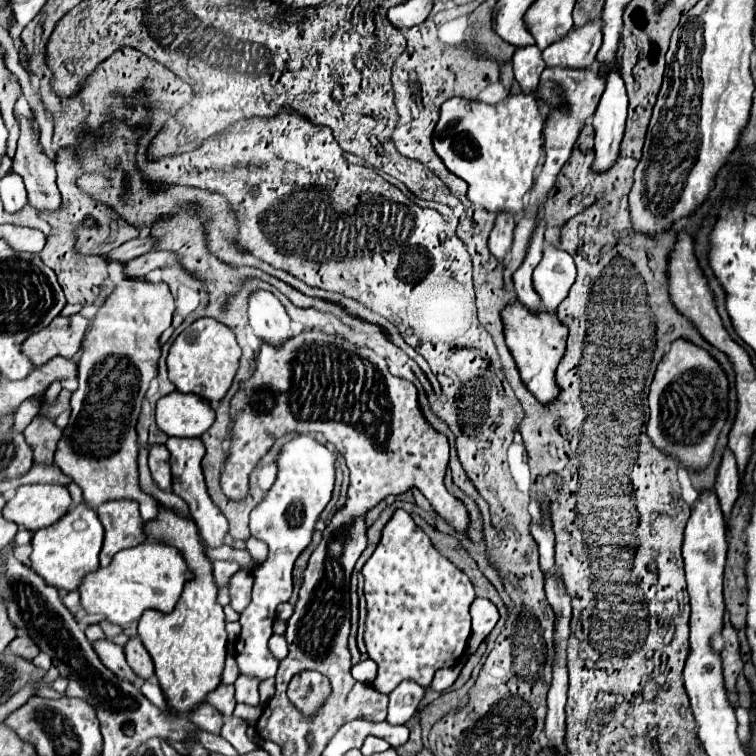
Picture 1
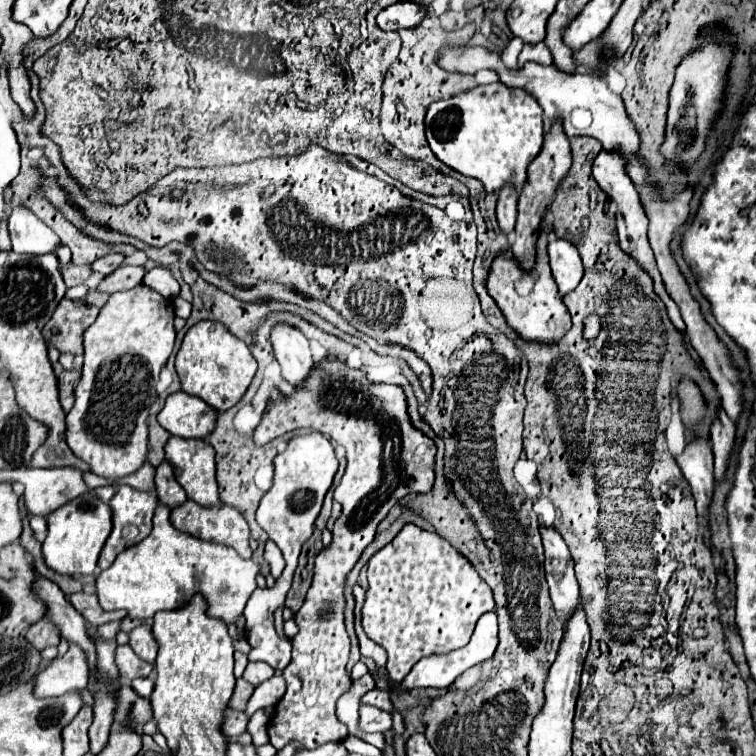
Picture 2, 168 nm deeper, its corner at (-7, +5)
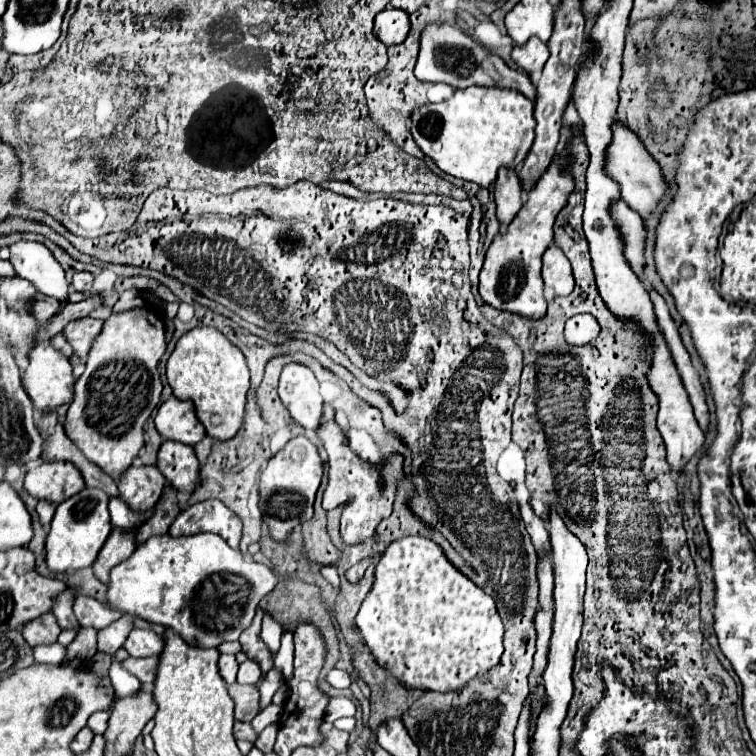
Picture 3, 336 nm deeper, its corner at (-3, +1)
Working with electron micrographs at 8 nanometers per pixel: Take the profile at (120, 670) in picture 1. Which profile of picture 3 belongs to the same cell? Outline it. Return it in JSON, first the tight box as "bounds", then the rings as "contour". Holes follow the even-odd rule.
{"bounds":[121,657,157,685],"contour":[[[127,657],[123,663],[121,663],[131,675],[135,675],[143,685],[153,685],[153,679],[155,679],[155,667],[157,667],[157,657],[145,657],[145,659],[133,659],[133,657]]]}

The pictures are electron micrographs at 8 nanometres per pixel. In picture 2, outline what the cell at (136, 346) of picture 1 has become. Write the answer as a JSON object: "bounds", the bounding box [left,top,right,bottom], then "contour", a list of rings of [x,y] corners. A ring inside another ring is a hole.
{"bounds":[67,285,175,479],"contour":[[[137,285],[129,291],[121,291],[109,297],[107,305],[101,309],[97,321],[85,331],[85,365],[83,365],[83,375],[79,385],[75,387],[75,407],[67,413],[67,445],[71,447],[71,451],[81,457],[85,463],[89,463],[91,471],[105,477],[105,479],[121,479],[129,473],[135,473],[147,459],[147,427],[145,427],[145,419],[149,417],[149,407],[157,395],[155,387],[159,381],[159,371],[161,367],[167,363],[171,351],[173,351],[173,343],[175,343],[175,329],[173,329],[173,319],[175,319],[174,307],[172,299],[165,299],[159,293],[155,293],[153,289],[149,289],[147,285]]]}

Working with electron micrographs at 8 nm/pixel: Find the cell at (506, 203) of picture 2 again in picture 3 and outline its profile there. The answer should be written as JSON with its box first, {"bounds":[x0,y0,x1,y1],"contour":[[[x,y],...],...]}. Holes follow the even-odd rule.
{"bounds":[495,169,523,225],"contour":[[[499,169],[495,181],[495,203],[497,203],[497,219],[501,225],[509,225],[519,213],[523,205],[523,189],[519,183],[519,175],[511,169]]]}

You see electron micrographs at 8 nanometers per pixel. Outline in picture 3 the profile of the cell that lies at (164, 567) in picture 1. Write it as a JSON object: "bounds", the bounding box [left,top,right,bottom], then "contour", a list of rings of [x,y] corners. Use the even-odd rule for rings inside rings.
{"bounds":[107,533,277,647],"contour":[[[165,533],[151,537],[137,545],[135,553],[127,561],[115,565],[109,577],[107,601],[113,609],[145,619],[149,623],[171,627],[185,641],[193,641],[201,647],[217,647],[223,641],[237,641],[243,629],[251,625],[259,601],[277,583],[277,575],[269,567],[247,561],[239,551],[231,549],[221,537],[215,537],[213,533],[199,533],[189,537],[171,537]]]}

